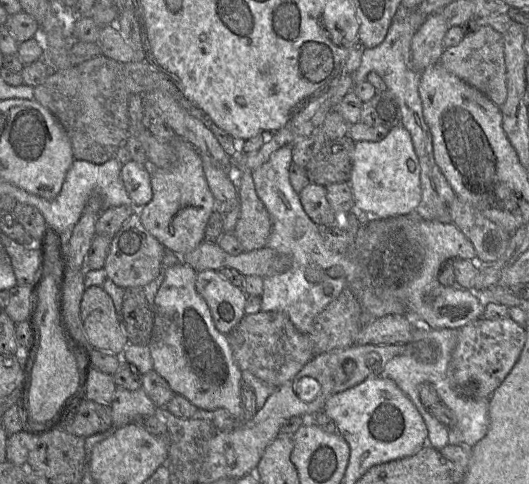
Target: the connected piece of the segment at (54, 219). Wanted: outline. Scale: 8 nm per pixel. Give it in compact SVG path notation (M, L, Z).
M112 158L102 164L94 164L86 160L75 159L71 167L67 171L62 188L55 199L47 200L24 190L24 193L26 195L35 199L35 200L30 200L31 203L26 202L26 204L34 206L42 213L47 223L47 226L50 229L51 236L54 237L62 236L60 233L71 230L75 226L75 224L79 221L86 206L86 203L93 192L97 192L101 195L102 211L109 207L115 207L121 205L134 206L121 179L120 169L122 165L123 164L121 164L116 158Z

